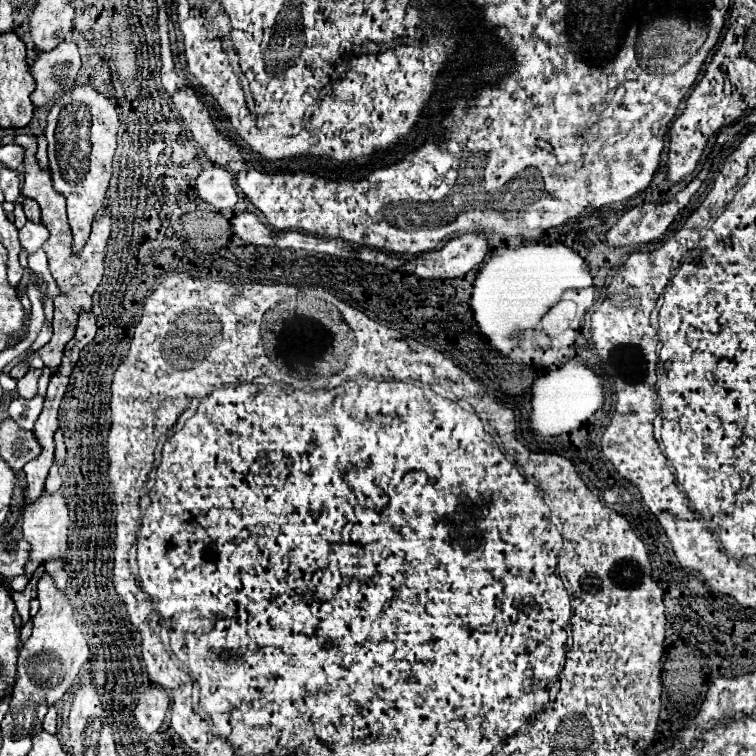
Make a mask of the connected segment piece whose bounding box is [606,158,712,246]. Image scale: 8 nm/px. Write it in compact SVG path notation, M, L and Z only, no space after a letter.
M708 158L703 166L702 172L694 178L694 182L690 182L686 188L680 191L678 196L675 196L673 202L664 202L664 204L646 202L642 204L642 206L636 206L636 208L632 208L632 210L628 210L628 212L618 220L618 224L606 234L608 244L610 244L610 246L634 246L634 244L644 244L644 242L652 242L652 240L662 238L662 234L668 230L668 226L670 226L670 224L674 222L674 218L678 216L678 212L688 206L692 194L702 186L711 165L712 159Z

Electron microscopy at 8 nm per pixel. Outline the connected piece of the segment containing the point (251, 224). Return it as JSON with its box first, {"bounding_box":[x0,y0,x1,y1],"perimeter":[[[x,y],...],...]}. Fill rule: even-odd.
{"bounding_box":[232,212,278,246],"perimeter":[[[242,212],[232,220],[234,232],[246,242],[246,244],[253,244],[257,246],[277,246],[274,244],[274,234],[278,234],[276,230],[264,226],[258,222],[256,214],[252,212]],[[262,228],[262,230],[260,230]],[[266,234],[266,236],[262,236]]]}

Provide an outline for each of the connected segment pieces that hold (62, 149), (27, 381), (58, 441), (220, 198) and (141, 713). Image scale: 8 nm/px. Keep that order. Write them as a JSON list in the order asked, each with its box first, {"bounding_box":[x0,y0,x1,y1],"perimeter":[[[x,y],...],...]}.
[{"bounding_box":[46,84,118,252],"perimeter":[[[80,84],[64,92],[48,112],[46,138],[50,170],[56,190],[68,200],[68,222],[74,234],[76,252],[86,244],[96,212],[104,208],[118,126],[116,106],[90,84]]]},{"bounding_box":[16,368,42,398],"perimeter":[[[30,368],[28,372],[26,372],[26,376],[18,380],[18,388],[16,388],[18,394],[24,396],[24,398],[36,396],[36,382],[38,382],[40,374],[42,374],[42,370],[33,370]]]},{"bounding_box":[54,429,66,466],"perimeter":[[[58,429],[54,435],[55,453],[54,459],[58,465],[62,466],[66,457],[66,445],[64,442],[63,432]]]},{"bounding_box":[198,168,238,210],"perimeter":[[[208,168],[198,176],[198,194],[204,202],[216,206],[218,210],[234,208],[238,202],[238,194],[234,188],[234,178],[228,170]]]},{"bounding_box":[132,685,172,734],"perimeter":[[[153,685],[153,688],[148,688],[144,694],[140,694],[140,702],[136,704],[136,710],[132,714],[134,714],[136,722],[140,724],[140,728],[144,728],[144,732],[152,734],[164,722],[170,702],[172,700],[170,700],[168,692],[160,686]]]}]

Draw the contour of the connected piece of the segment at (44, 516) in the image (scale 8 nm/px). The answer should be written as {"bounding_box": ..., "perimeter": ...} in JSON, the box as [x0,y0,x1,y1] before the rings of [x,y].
{"bounding_box":[22,492,70,578],"perimeter":[[[44,492],[38,500],[32,500],[22,510],[22,532],[24,540],[30,542],[30,562],[26,568],[26,576],[30,578],[36,568],[52,558],[62,558],[68,550],[68,528],[70,528],[70,516],[68,516],[68,504],[62,492]]]}

